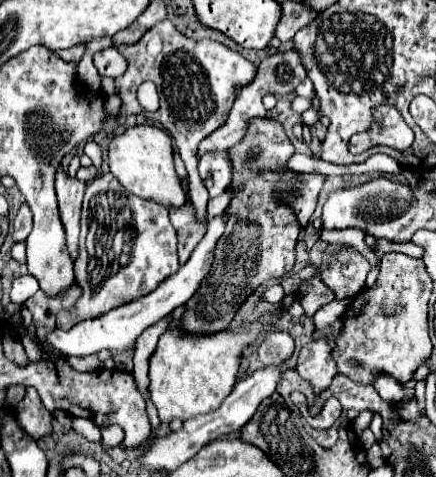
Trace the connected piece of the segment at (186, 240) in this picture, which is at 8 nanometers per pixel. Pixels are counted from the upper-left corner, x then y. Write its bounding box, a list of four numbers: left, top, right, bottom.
[169,178,207,264]

